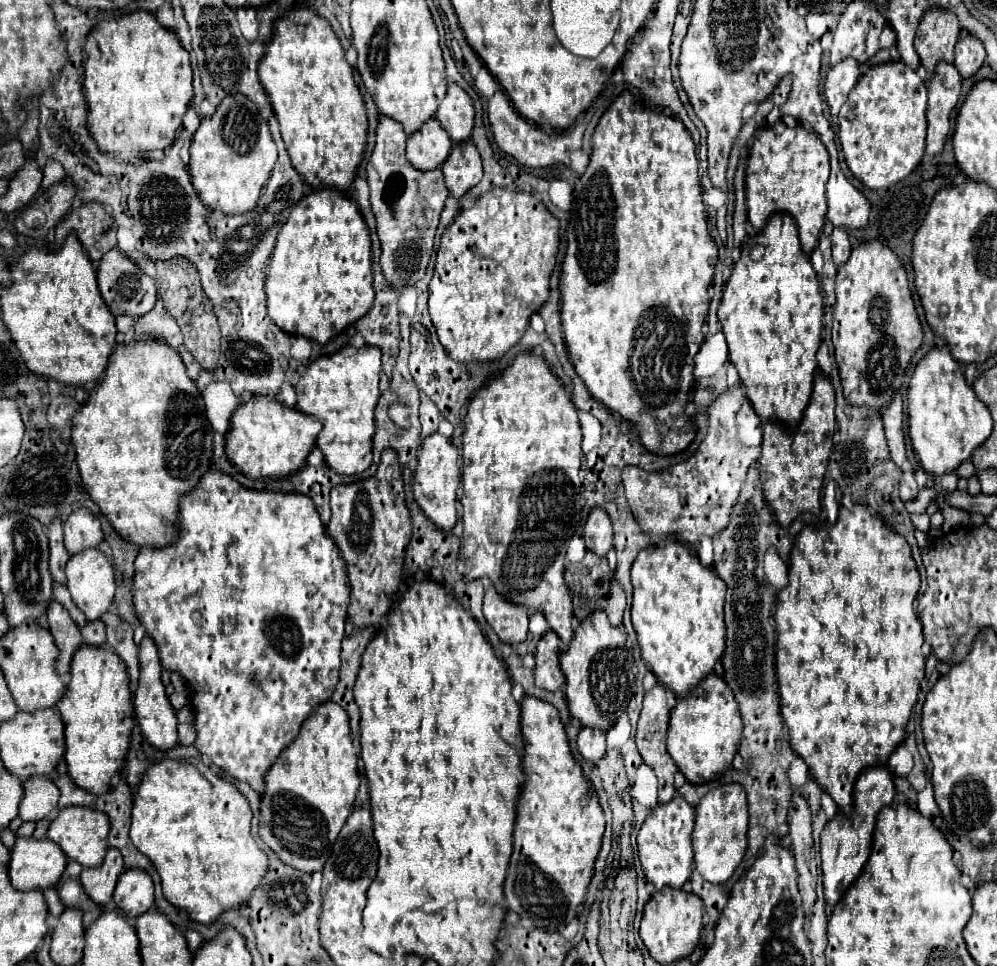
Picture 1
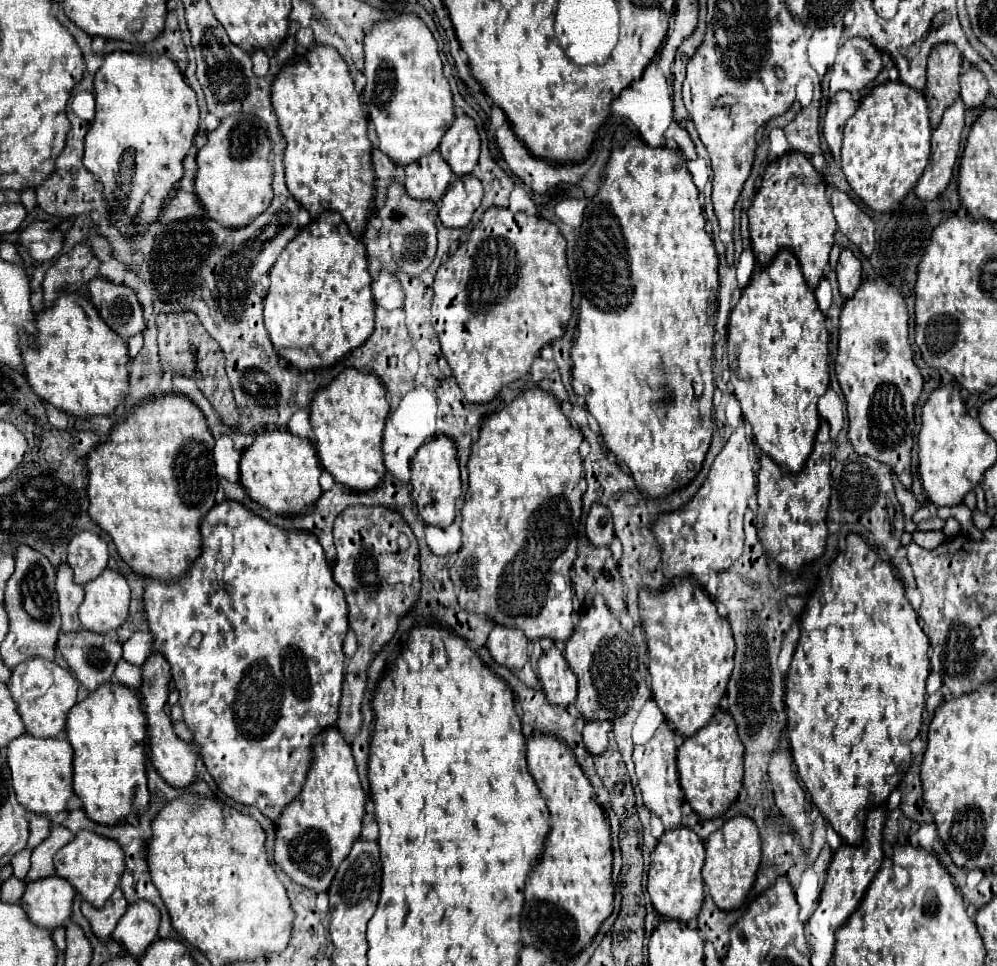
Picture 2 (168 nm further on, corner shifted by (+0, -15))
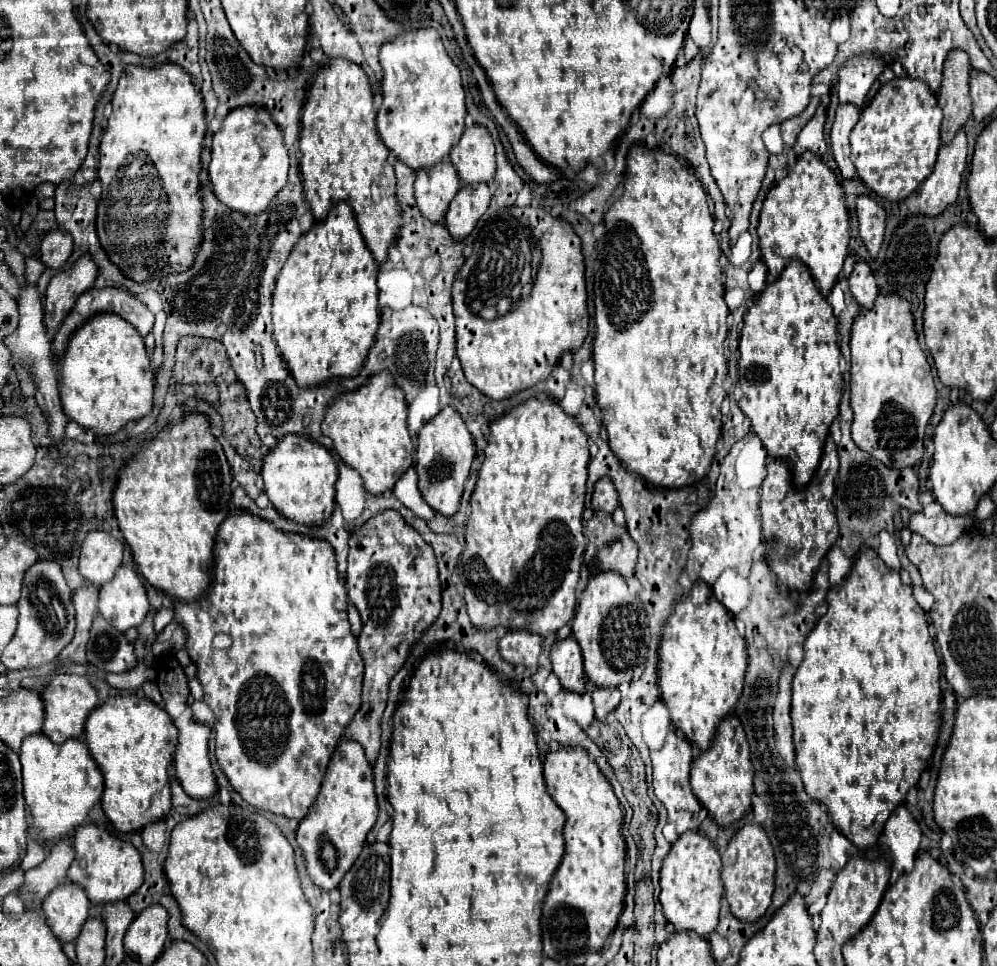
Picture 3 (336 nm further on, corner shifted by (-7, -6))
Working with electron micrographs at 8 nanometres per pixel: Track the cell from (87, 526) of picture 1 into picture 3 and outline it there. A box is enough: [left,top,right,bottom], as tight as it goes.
[80,532,124,586]

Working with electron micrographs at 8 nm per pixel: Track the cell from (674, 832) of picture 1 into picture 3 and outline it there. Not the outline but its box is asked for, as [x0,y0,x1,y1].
[660,832,724,938]

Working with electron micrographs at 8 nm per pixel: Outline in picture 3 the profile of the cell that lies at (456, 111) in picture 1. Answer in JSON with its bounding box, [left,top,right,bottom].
[450,126,496,182]

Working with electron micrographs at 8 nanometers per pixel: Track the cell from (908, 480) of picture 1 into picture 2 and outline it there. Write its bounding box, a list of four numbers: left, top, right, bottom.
[835,277,923,489]

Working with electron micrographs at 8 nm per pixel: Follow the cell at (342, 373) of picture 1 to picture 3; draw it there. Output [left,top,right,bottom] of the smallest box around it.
[322,374,412,494]

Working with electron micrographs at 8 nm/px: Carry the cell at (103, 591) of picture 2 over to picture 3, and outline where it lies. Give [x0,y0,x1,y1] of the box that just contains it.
[98,566,150,634]

